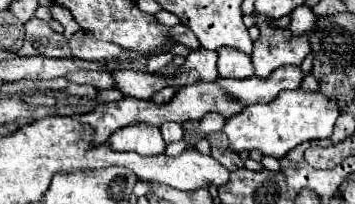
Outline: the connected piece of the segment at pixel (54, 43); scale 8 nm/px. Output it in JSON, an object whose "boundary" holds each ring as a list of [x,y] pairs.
{"boundary":[[[31,18],[25,24],[25,42],[23,48],[17,50],[17,56],[71,56],[67,46],[67,38],[63,34],[55,34],[51,26],[39,18]]]}

